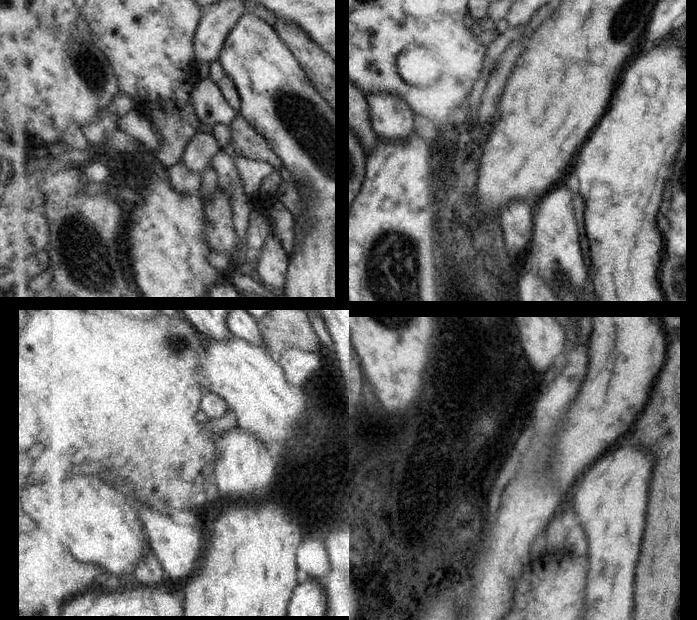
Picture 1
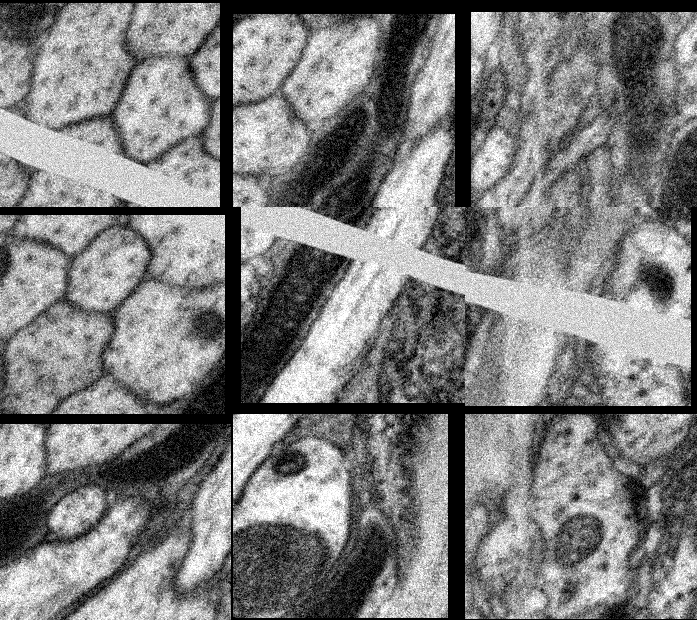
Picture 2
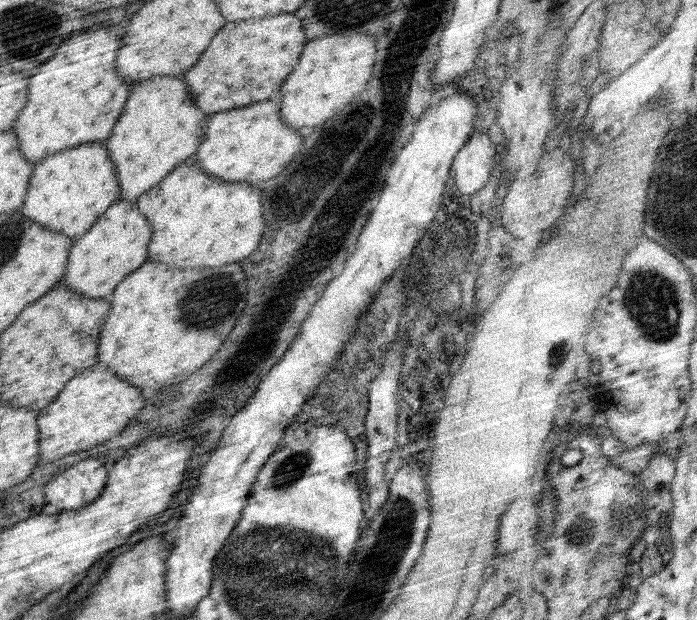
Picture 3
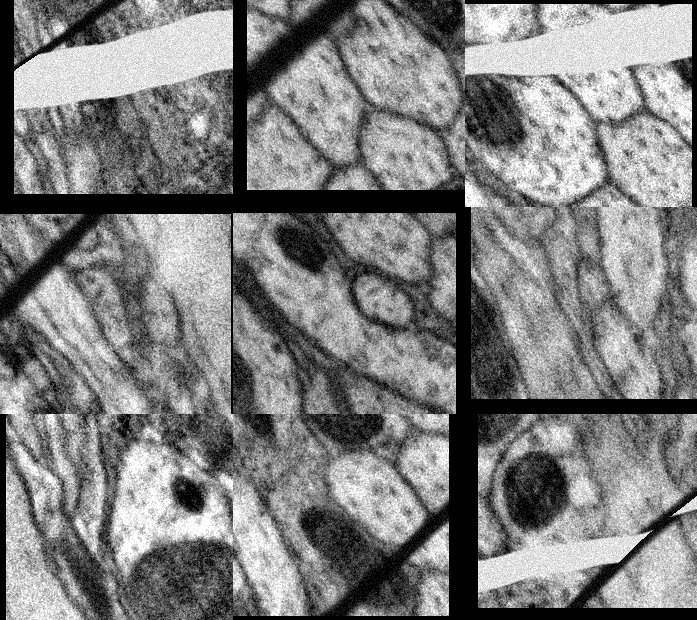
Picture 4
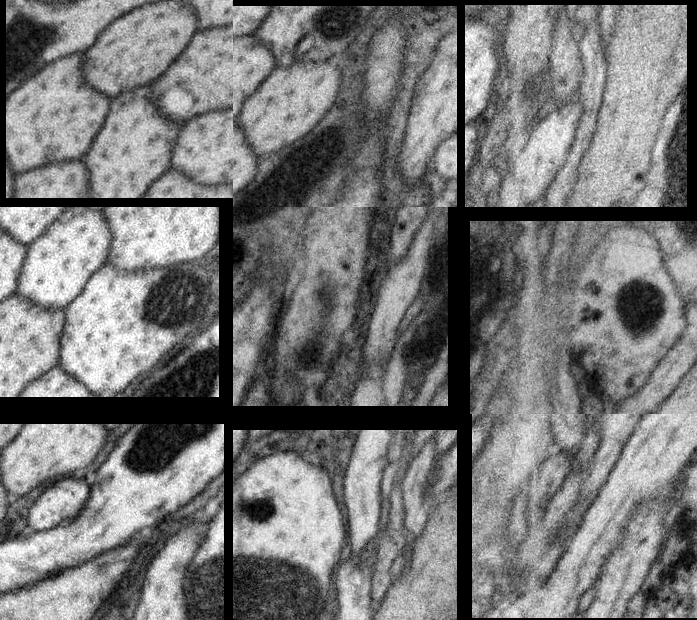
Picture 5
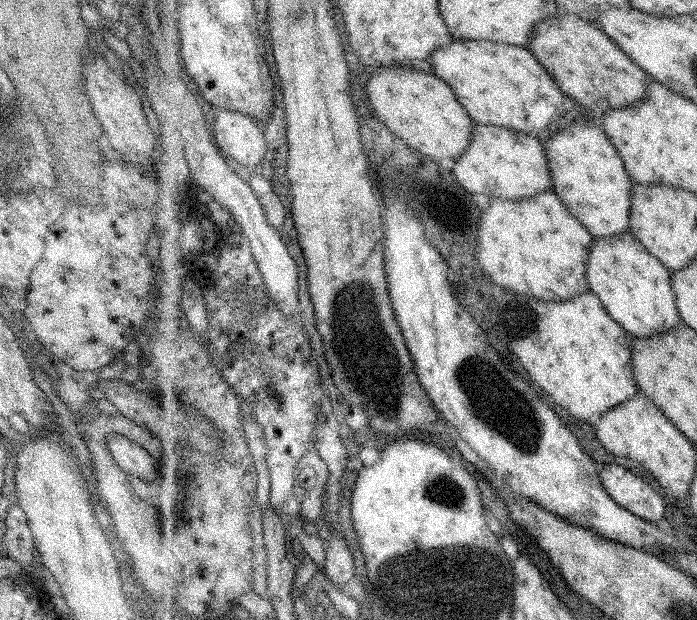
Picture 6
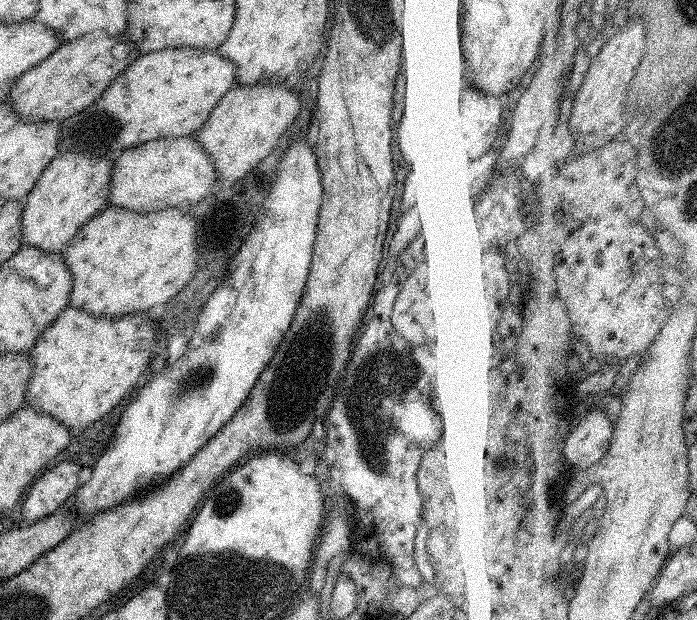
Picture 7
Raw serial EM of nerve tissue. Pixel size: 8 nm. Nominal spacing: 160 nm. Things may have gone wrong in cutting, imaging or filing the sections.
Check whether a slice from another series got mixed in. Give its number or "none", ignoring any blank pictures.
1

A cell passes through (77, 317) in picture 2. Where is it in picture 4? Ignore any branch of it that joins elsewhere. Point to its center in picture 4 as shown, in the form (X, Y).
(647, 160)

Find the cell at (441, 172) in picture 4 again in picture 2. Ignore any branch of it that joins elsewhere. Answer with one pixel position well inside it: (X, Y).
(65, 200)

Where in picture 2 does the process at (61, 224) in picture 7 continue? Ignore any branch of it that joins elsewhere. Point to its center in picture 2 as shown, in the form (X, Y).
(160, 106)

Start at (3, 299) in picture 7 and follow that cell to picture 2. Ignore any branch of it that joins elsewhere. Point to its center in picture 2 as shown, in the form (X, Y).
(116, 262)

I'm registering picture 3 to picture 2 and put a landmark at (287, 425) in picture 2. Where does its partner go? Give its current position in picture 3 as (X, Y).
(310, 412)

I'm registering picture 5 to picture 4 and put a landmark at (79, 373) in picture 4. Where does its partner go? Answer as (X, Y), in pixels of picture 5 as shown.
(612, 566)

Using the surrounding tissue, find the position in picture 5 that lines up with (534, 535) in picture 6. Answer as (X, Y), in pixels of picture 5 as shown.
(153, 546)

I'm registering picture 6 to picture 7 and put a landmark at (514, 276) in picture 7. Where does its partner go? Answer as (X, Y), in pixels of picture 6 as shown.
(205, 277)

